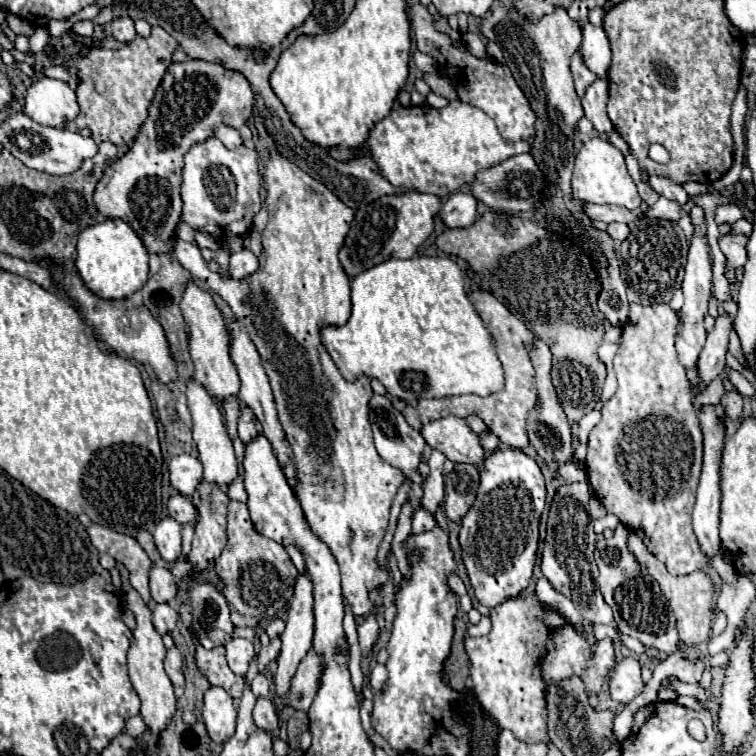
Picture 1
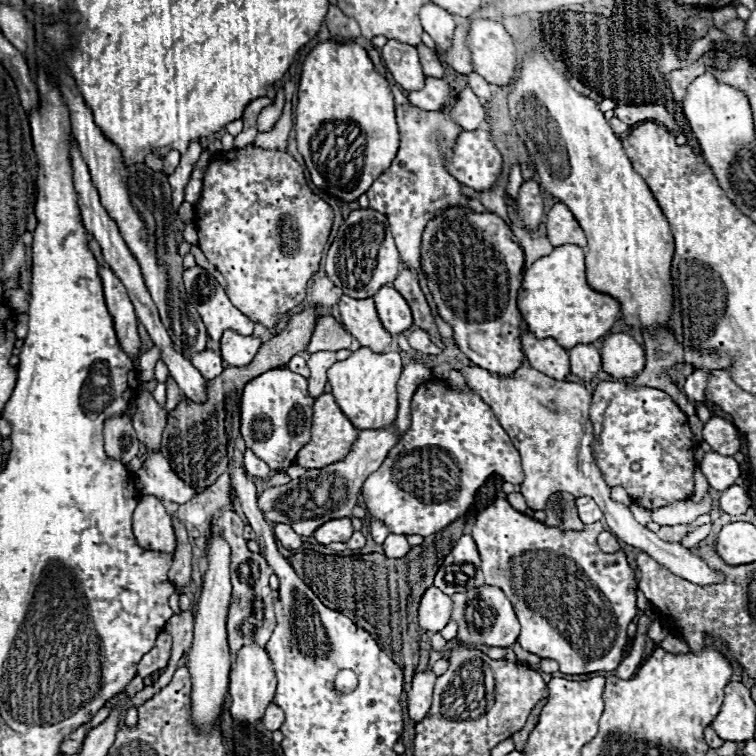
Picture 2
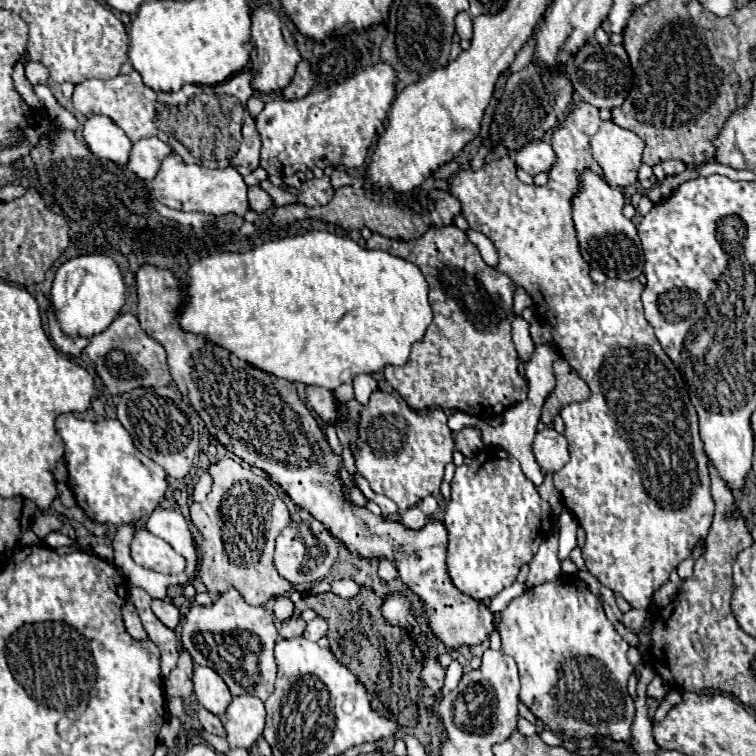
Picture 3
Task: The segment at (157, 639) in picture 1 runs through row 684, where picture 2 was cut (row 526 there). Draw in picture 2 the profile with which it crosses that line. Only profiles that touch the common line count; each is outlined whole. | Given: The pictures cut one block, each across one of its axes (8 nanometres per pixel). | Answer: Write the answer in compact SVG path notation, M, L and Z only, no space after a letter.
M142 496L132 518L132 528L138 544L144 550L168 552L176 550L176 536L172 528L172 518L164 510L162 502L154 496Z

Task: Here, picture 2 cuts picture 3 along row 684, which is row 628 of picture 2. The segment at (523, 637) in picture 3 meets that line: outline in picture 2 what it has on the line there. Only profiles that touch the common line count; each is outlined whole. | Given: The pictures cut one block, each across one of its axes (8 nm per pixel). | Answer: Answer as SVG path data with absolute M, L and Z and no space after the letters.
M496 500L476 516L472 538L478 544L482 558L482 572L486 584L504 590L520 620L522 632L518 642L524 650L552 658L560 664L562 674L590 674L612 672L624 658L628 644L626 628L636 616L636 578L626 562L624 552L606 554L598 548L596 536L602 532L602 524L588 524L582 532L564 532L560 528L546 526L518 510L508 500Z

